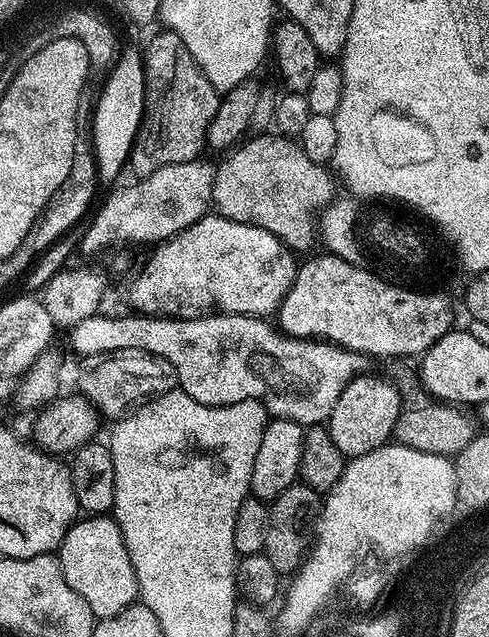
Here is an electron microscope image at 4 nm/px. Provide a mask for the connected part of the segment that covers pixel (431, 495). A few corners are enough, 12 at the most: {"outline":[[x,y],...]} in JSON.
{"outline":[[387,444],[347,461],[323,525],[394,552],[447,511],[451,459]]}

